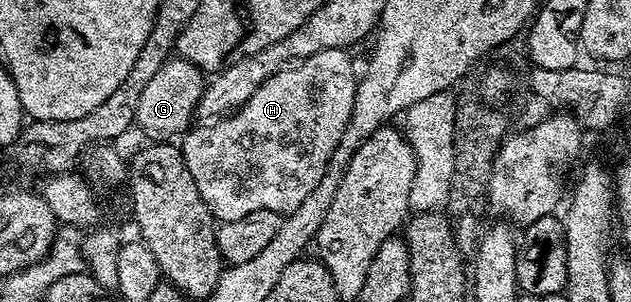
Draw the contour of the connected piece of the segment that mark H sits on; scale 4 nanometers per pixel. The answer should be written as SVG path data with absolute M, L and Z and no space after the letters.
M346 49L322 50L294 64L288 64L283 69L278 70L276 74L271 74L269 80L265 80L261 84L261 88L257 88L257 92L253 92L253 96L249 96L247 103L239 107L238 110L212 121L210 124L199 124L203 126L197 128L195 126L186 131L185 137L182 139L184 142L181 142L183 159L193 176L193 180L197 184L197 192L201 192L205 204L211 209L212 214L215 215L219 222L241 220L241 216L249 216L249 212L261 212L262 210L286 216L295 211L297 204L301 204L301 200L305 200L305 196L309 196L309 192L313 192L313 188L317 188L321 176L325 176L325 168L329 164L329 160L333 156L333 152L349 124L349 116L353 112L357 70L355 74L355 66L351 63L351 58L347 54L350 53Z

